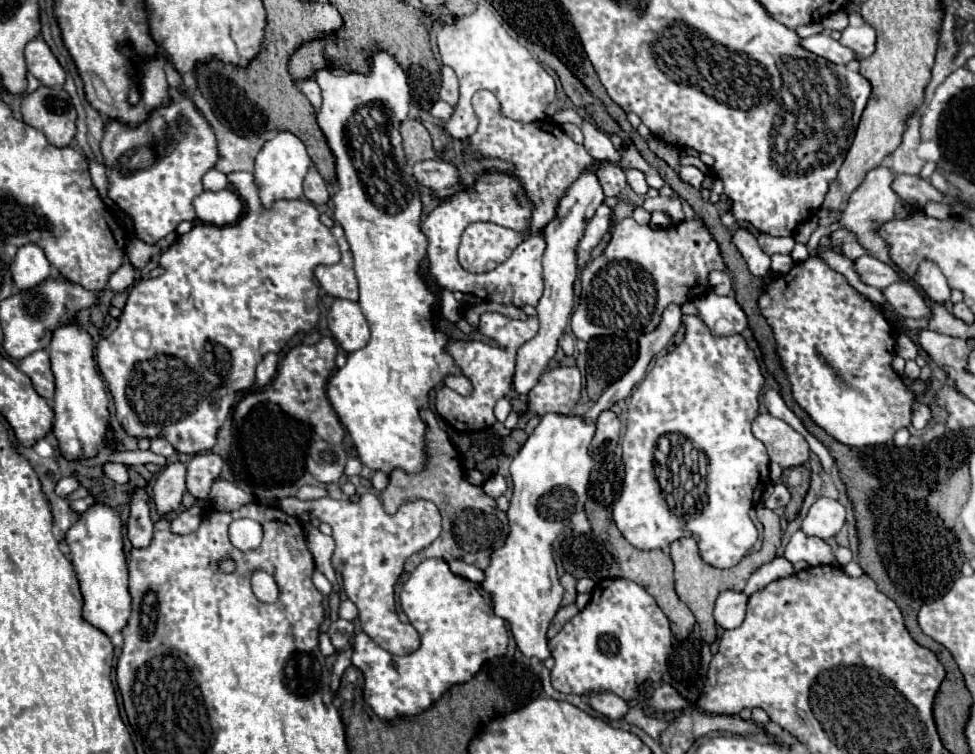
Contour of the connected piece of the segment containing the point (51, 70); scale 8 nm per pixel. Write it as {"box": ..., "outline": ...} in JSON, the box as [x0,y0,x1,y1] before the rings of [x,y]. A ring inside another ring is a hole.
{"box":[25,36,65,86],"outline":[[[37,36],[31,40],[25,48],[25,60],[27,60],[27,70],[45,86],[61,86],[65,82],[65,70],[53,56],[51,48],[47,42]]]}

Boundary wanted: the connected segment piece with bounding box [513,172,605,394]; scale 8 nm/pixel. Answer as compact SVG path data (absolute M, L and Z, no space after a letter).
M585 172L581 174L561 196L557 202L555 218L547 224L545 228L545 240L547 240L547 250L543 256L543 278L545 278L545 292L537 304L537 318L539 318L539 332L535 338L525 342L517 350L517 368L515 368L515 378L513 386L519 394L527 394L547 368L547 362L555 356L557 342L563 336L571 312L573 312L573 284L577 278L577 248L581 242L581 236L593 218L595 210L603 204L605 194L601 188L601 182L597 180L595 172Z

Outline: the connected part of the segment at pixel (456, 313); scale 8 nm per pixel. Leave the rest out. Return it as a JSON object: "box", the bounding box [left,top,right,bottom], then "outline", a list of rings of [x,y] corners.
{"box":[441,290,461,322],"outline":[[[445,290],[441,296],[441,312],[443,312],[445,320],[451,320],[451,322],[461,320],[461,304],[455,300],[453,292],[449,292],[449,290]]]}

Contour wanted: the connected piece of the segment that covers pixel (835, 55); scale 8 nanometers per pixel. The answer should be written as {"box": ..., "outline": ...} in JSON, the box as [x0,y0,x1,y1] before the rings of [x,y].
{"box":[801,34,859,64],"outline":[[[817,34],[817,36],[803,38],[801,44],[809,52],[813,52],[813,54],[817,54],[817,56],[829,60],[829,62],[835,62],[835,64],[849,64],[849,62],[859,60],[857,52],[853,52],[851,48],[845,48],[841,42],[833,40],[827,34]]]}

